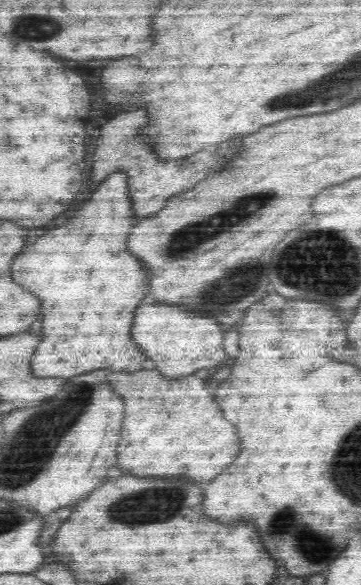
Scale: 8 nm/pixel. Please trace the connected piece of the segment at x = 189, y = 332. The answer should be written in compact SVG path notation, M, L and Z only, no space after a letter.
M142 305L134 311L134 345L148 359L154 361L160 375L174 382L180 377L188 377L200 369L214 367L218 361L224 361L222 349L222 331L212 323L212 319L200 319L198 315L188 315L180 307L160 307L160 305Z

